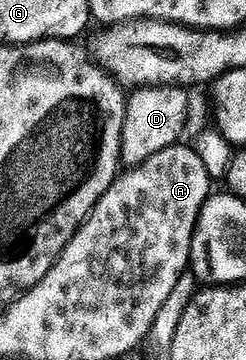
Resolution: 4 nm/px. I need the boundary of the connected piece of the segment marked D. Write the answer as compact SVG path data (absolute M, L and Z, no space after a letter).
M163 85L141 87L133 92L128 94L125 102L121 140L121 164L125 167L141 165L151 159L151 155L159 155L159 151L178 144L184 138L181 136L184 135L185 124L189 121L189 97L184 88Z

